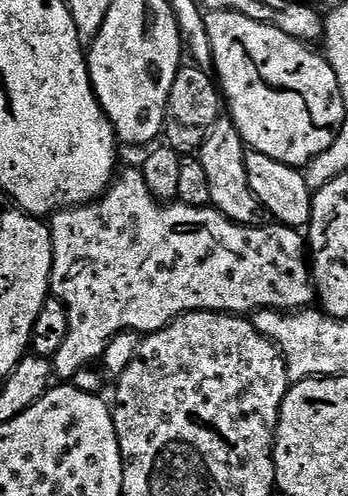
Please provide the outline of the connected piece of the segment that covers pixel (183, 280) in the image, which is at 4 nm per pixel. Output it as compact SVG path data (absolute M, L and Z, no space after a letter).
M138 166L131 167L122 176L114 176L113 182L105 194L86 204L64 209L50 220L51 229L51 289L50 294L59 299L67 307L69 317L69 333L65 337L65 345L53 356L53 371L63 381L74 380L78 371L90 368L102 356L107 344L116 335L124 331L127 333L150 333L167 327L178 315L187 311L225 311L228 313L251 313L256 309L303 309L313 299L313 275L309 270L308 260L305 258L305 239L298 230L282 225L259 227L260 225L240 225L225 218L220 211L208 205L205 207L190 207L178 201L162 204L153 198L145 185L145 177Z

